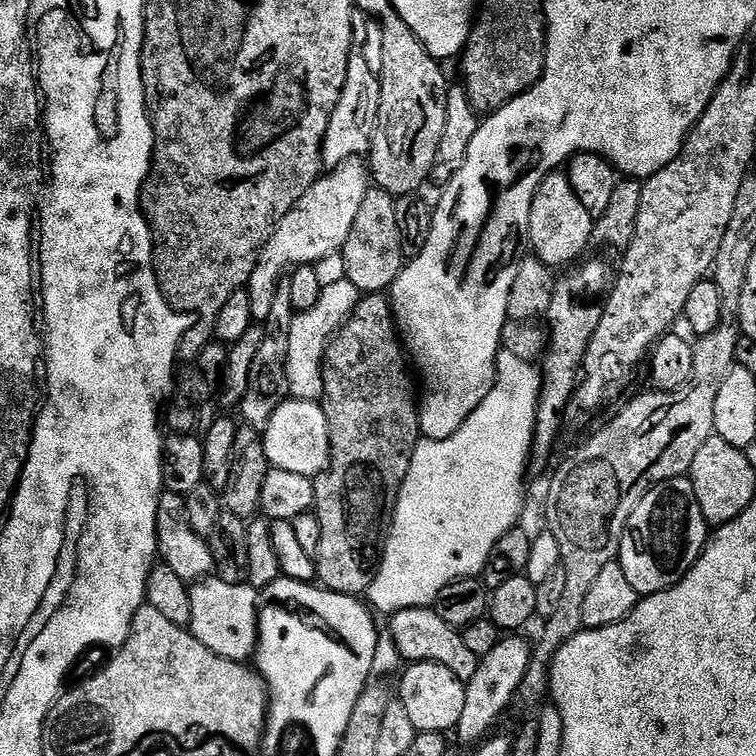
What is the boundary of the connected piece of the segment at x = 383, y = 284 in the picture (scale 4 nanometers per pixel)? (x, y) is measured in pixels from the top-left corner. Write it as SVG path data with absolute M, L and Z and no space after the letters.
M375 186L368 189L358 209L358 218L354 218L354 230L350 230L350 238L344 243L343 256L343 279L354 282L361 294L380 294L391 289L404 268L406 257L402 250L402 234L398 234L396 200L389 192Z

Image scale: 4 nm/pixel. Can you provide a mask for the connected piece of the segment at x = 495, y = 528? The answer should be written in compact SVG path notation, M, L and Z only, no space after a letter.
M501 350L496 353L496 381L490 394L486 394L486 398L482 398L478 410L474 410L474 414L470 414L470 418L466 418L466 422L462 422L462 426L450 438L445 440L421 439L417 444L416 449L412 452L406 482L402 482L402 490L396 499L396 515L386 533L380 567L377 568L374 582L368 587L366 593L367 603L373 609L427 608L435 605L438 594L442 594L442 590L446 590L446 586L450 586L455 580L479 577L490 558L490 550L494 550L494 542L498 542L498 538L502 538L502 534L506 534L511 528L517 527L521 523L520 511L524 508L524 472L526 476L530 468L532 435L536 429L536 407L540 401L541 383L542 372L535 363L518 358L518 354L510 354Z

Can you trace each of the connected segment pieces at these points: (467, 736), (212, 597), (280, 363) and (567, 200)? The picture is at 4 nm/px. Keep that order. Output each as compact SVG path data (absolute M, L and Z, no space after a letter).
M508 634L501 638L490 654L480 657L474 678L465 683L466 707L462 709L462 718L458 718L458 726L454 729L454 736L462 743L479 745L493 731L491 728L499 722L508 703L517 699L522 678L526 678L526 670L532 661L533 649L533 645L527 644L522 637L520 634Z
M213 574L207 580L198 580L190 588L192 635L214 654L227 660L248 662L256 655L256 642L260 638L260 592L251 584L231 584Z
M290 276L279 280L277 293L270 309L270 315L264 322L264 336L261 349L254 358L251 367L250 383L243 402L240 403L239 413L249 427L264 429L275 410L289 397L289 378L286 374L286 362L289 360L290 330L295 316L293 306L293 280Z
M563 171L551 172L538 186L534 202L530 206L526 236L527 239L532 239L535 259L541 260L553 270L575 265L585 255L583 252L587 250L588 243L593 243L594 218L588 213L586 206L578 202L578 194L574 194L574 186Z

